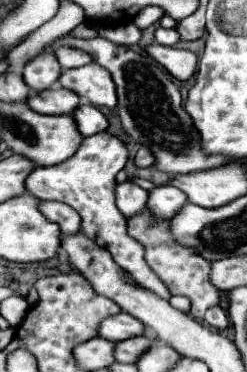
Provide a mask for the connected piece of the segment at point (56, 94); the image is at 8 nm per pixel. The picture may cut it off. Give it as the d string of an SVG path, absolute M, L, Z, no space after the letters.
M52 87L44 89L44 93L32 93L28 97L28 107L36 109L44 115L66 115L72 113L78 107L78 95L64 89L64 87Z

